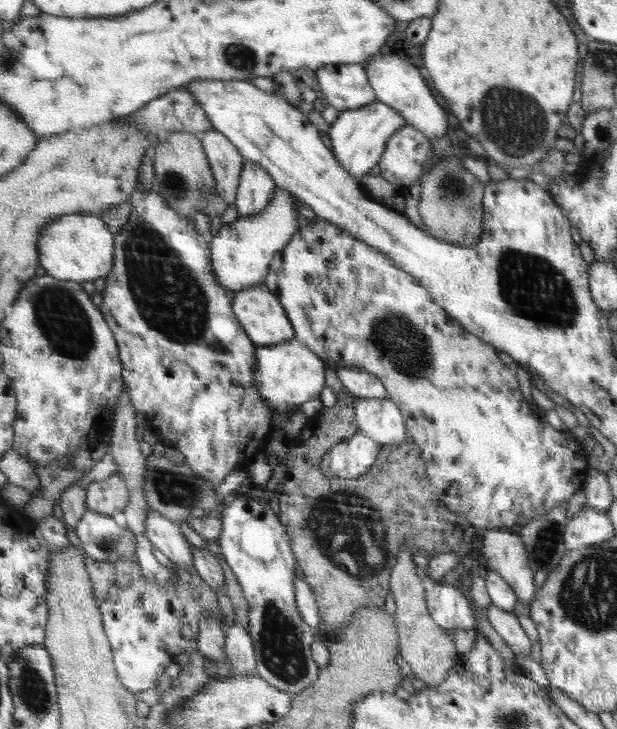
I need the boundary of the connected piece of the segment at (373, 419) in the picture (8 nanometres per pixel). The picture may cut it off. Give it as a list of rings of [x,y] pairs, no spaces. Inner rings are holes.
[[[388,397],[355,399],[354,412],[358,432],[378,442],[383,450],[390,444],[402,444],[408,439],[406,421],[395,401]]]

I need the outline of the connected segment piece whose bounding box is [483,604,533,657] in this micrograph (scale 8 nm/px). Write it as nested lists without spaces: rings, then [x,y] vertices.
[[[493,604],[484,609],[483,612],[488,617],[490,624],[495,628],[495,631],[510,646],[515,656],[530,656],[533,644],[515,613],[502,610]]]

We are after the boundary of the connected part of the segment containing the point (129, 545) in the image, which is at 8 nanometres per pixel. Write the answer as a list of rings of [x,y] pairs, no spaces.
[[[87,509],[75,529],[85,554],[97,561],[115,564],[120,557],[136,557],[135,535],[126,526],[120,527],[110,514],[100,514]]]

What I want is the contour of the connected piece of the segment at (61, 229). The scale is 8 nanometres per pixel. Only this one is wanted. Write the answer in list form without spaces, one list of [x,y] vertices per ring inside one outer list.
[[[90,213],[64,215],[45,227],[40,241],[40,266],[57,280],[80,283],[110,274],[114,268],[115,236],[98,215]]]

